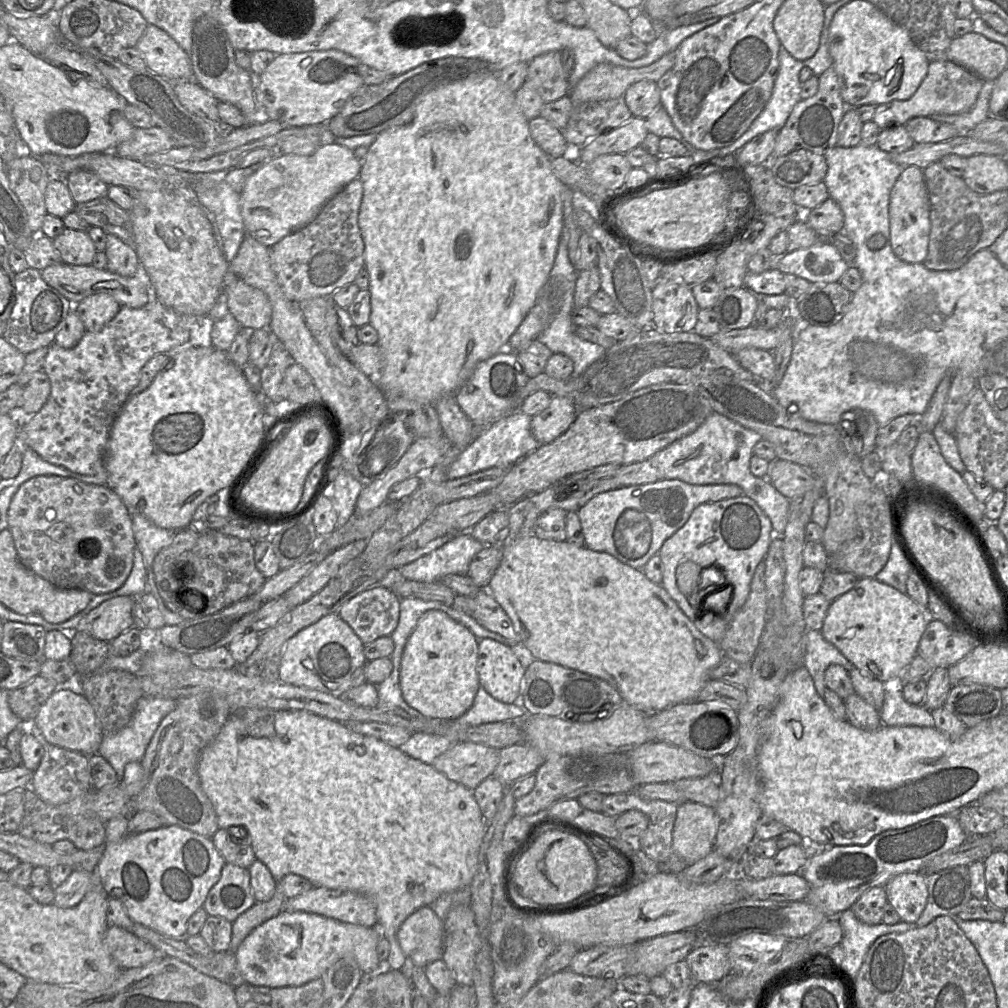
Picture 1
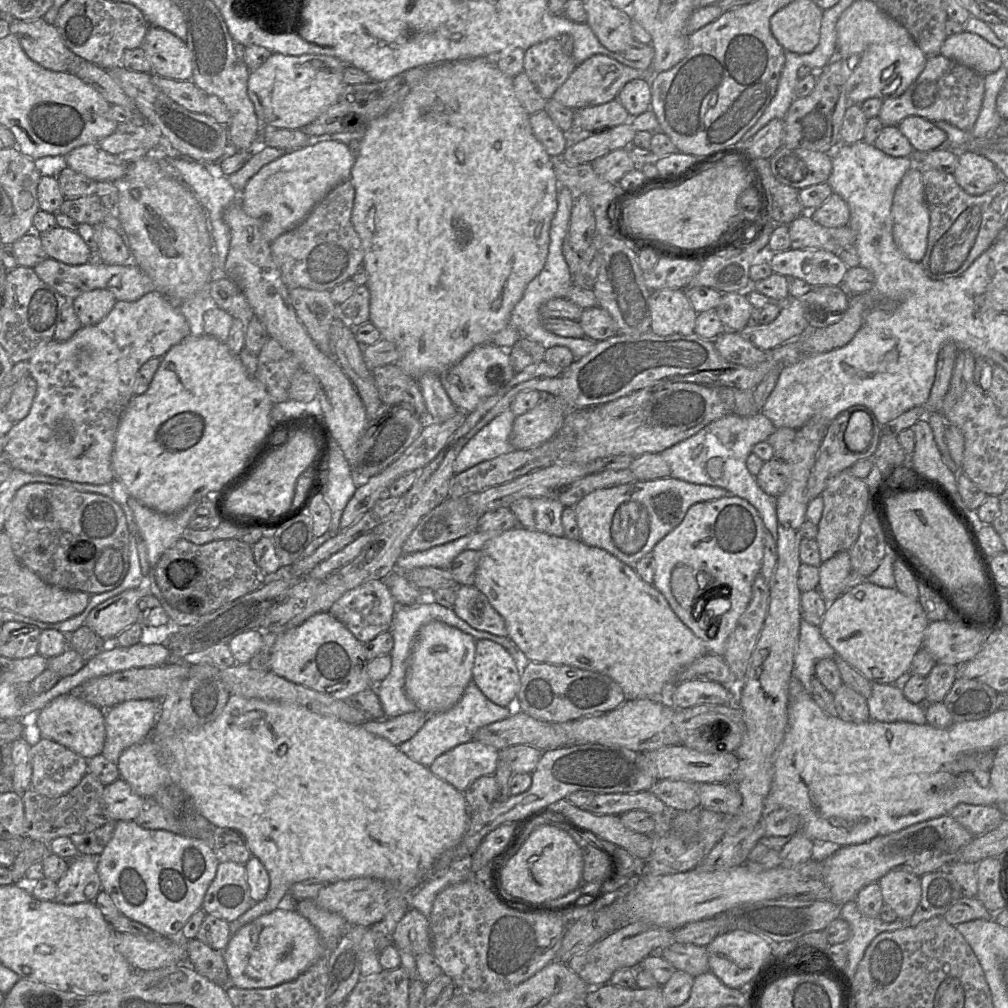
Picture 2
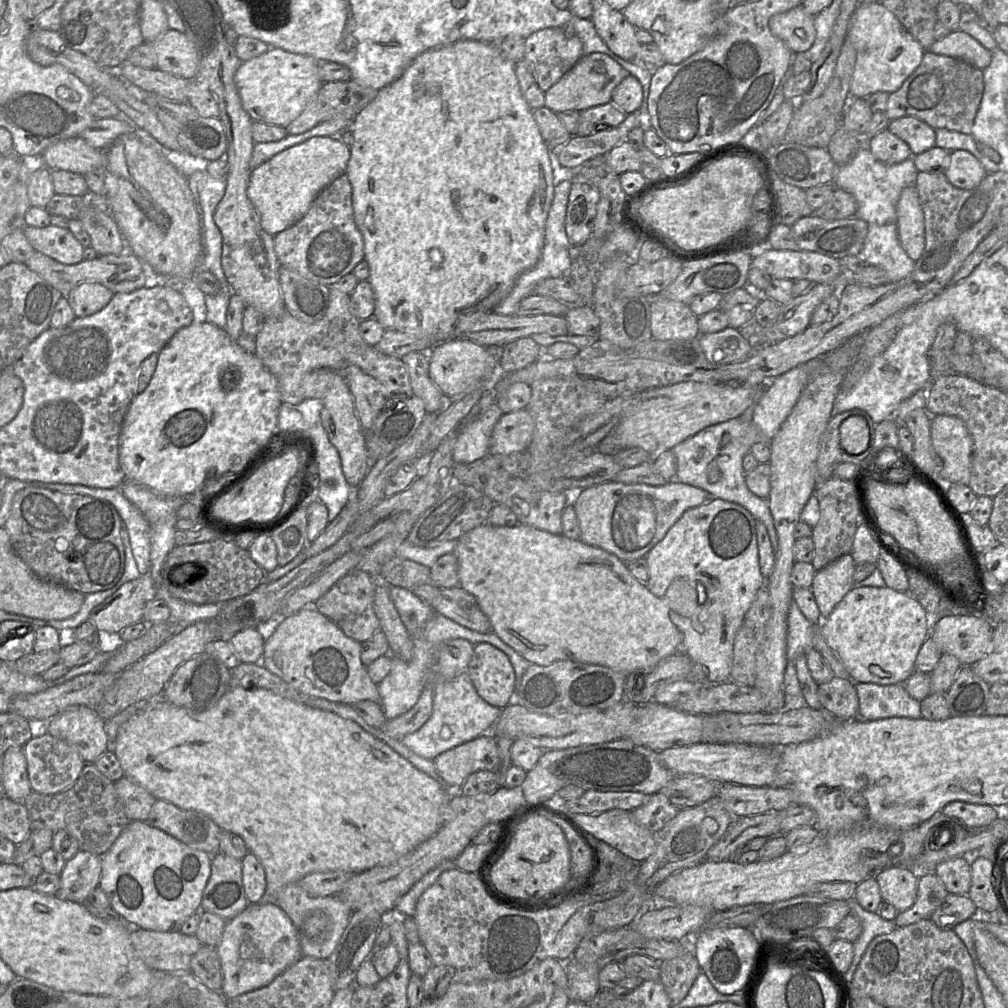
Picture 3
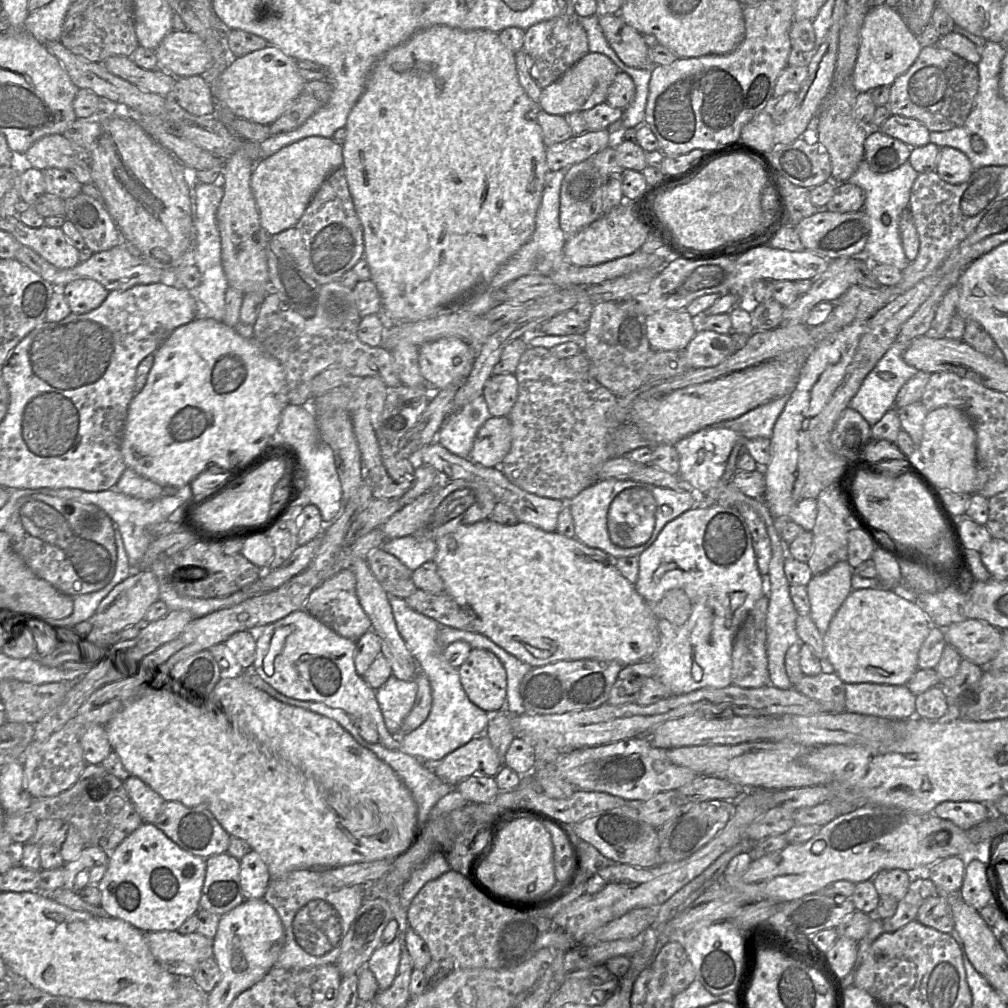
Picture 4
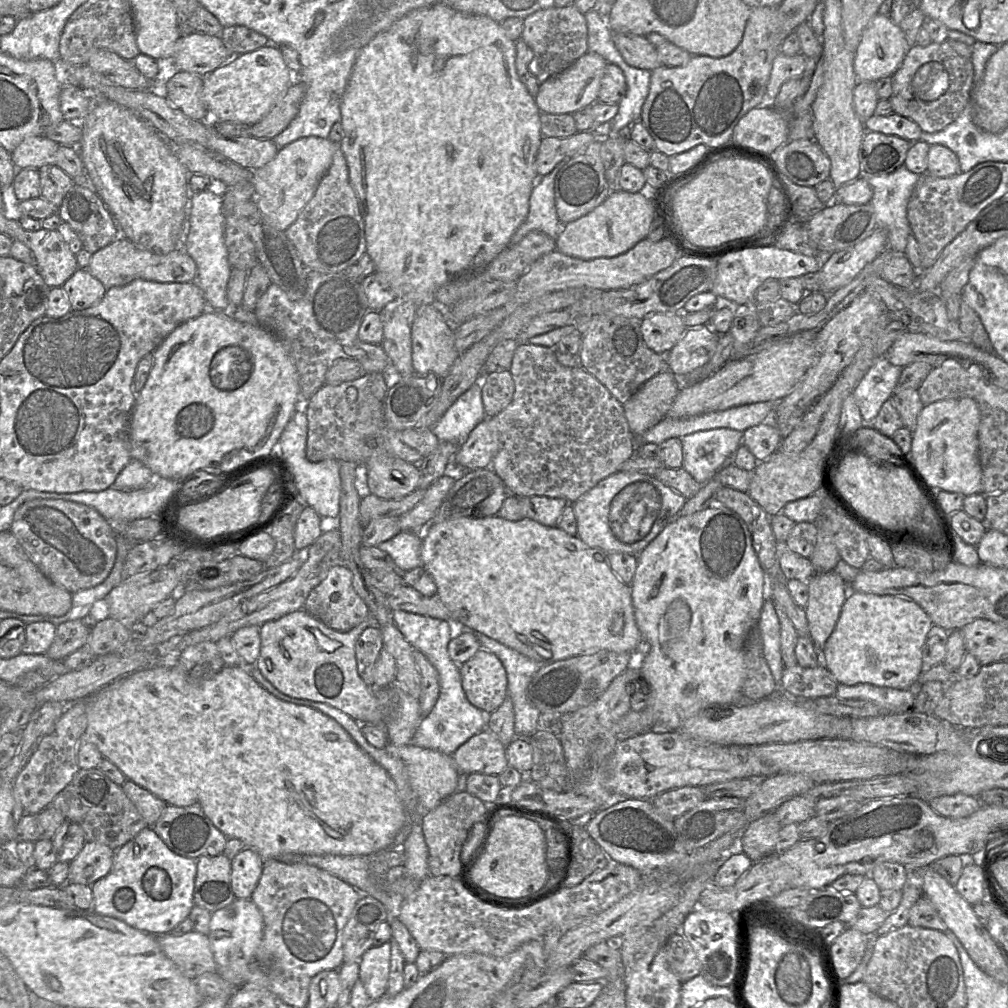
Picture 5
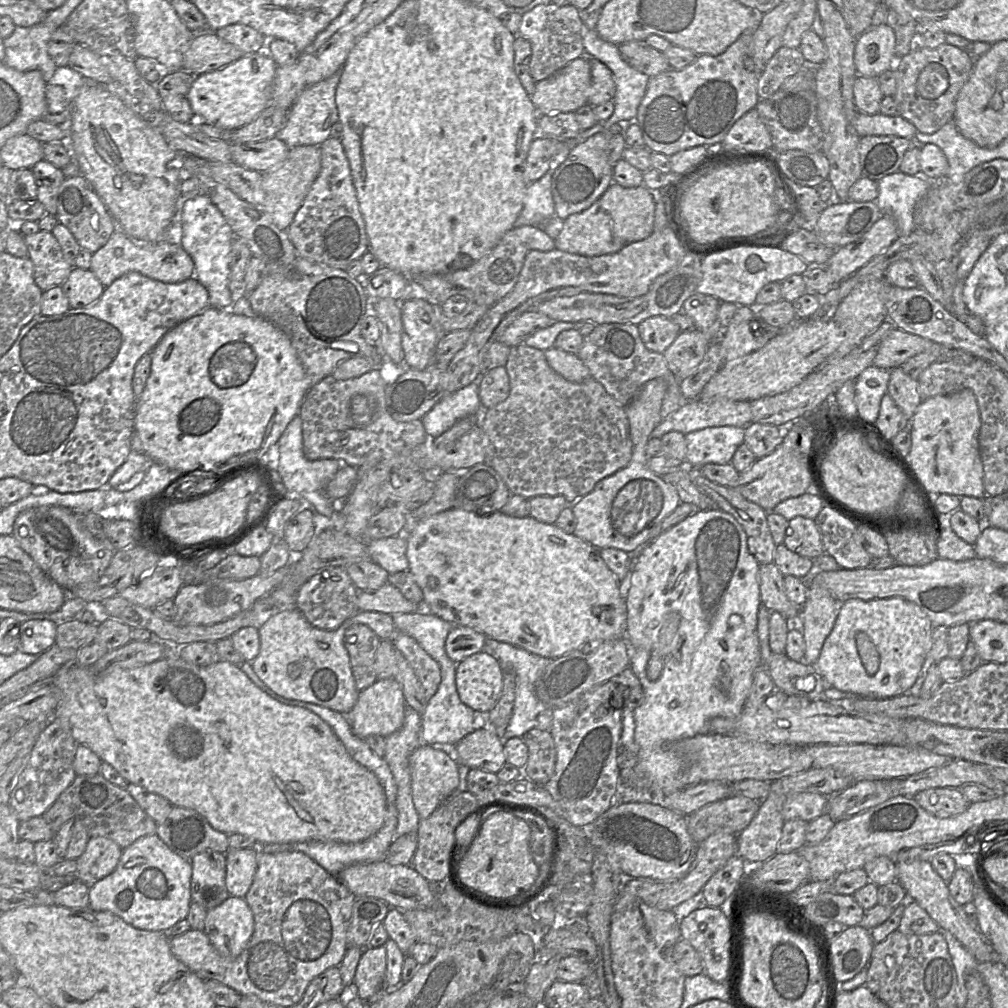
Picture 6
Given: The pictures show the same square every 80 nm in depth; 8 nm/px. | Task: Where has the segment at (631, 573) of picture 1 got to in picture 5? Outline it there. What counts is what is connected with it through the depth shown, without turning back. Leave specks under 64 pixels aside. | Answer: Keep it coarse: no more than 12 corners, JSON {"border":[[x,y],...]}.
{"border":[[528,518],[422,532],[456,628],[542,665],[647,653],[608,553]]}

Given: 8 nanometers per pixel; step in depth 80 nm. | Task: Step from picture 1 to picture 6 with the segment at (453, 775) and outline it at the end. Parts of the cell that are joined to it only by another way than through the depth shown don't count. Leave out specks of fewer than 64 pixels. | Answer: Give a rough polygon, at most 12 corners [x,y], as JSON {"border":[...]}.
{"border":[[491,727],[467,734],[454,747],[459,764],[498,773],[504,739]]}

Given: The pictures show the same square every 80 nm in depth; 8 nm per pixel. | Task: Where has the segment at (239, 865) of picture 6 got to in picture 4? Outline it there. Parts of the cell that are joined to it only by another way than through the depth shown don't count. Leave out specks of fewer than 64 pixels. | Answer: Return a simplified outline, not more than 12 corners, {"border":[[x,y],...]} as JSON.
{"border":[[260,855],[240,860],[245,899],[263,898],[270,876]]}

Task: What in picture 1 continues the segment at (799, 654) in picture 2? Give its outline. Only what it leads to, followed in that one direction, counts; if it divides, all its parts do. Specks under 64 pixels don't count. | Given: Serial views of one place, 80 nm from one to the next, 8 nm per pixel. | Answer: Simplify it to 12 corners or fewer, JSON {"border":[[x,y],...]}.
{"border":[[806,631],[803,661],[823,698],[831,664],[854,665],[820,631]]}

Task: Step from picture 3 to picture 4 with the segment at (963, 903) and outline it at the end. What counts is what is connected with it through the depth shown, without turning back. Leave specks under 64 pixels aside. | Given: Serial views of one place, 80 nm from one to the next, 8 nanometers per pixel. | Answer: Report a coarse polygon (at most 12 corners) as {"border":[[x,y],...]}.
{"border":[[946,894],[928,898],[916,920],[948,933],[954,920]]}

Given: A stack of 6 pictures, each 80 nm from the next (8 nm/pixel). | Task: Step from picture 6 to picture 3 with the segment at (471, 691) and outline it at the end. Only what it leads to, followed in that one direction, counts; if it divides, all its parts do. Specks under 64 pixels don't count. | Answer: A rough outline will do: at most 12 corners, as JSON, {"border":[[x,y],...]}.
{"border":[[474,646],[467,674],[478,695],[504,709],[515,690],[508,656]]}

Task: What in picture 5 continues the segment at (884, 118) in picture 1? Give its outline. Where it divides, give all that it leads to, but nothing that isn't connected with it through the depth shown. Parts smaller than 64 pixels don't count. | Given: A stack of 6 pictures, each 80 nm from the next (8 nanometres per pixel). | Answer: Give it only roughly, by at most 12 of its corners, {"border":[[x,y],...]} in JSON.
{"border":[[947,41],[914,44],[892,75],[894,113],[926,133],[951,124],[974,85]]}

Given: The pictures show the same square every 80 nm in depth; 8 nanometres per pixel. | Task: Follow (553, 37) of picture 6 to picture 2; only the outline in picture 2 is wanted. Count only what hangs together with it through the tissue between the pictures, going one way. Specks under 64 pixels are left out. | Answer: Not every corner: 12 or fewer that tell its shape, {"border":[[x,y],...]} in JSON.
{"border":[[558,38],[524,54],[524,72],[546,100],[576,67]]}

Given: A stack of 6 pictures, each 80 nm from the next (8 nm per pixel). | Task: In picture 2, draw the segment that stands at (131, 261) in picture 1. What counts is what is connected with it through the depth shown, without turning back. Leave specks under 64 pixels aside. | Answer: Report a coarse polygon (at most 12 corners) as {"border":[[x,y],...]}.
{"border":[[104,223],[93,225],[103,263],[125,265],[131,253],[124,240]]}

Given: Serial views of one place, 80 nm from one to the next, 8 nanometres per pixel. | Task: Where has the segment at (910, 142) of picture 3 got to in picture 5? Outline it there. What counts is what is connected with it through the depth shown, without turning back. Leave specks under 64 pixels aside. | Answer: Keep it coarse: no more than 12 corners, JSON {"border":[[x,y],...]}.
{"border":[[896,113],[864,120],[867,131],[895,135],[912,143],[923,133]]}

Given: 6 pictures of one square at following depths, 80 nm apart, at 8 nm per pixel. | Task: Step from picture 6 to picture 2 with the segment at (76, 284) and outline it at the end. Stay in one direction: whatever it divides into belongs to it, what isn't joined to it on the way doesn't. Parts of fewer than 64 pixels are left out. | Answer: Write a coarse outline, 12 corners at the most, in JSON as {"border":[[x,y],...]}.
{"border":[[105,289],[72,300],[82,326],[101,322],[117,299]]}

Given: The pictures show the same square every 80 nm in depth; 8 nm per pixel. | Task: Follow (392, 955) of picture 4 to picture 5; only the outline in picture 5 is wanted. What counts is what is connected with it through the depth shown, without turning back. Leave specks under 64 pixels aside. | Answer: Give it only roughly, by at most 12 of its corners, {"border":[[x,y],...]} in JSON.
{"border":[[391,943],[360,958],[359,979],[369,998],[384,996]]}

